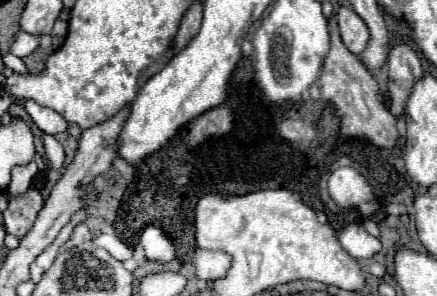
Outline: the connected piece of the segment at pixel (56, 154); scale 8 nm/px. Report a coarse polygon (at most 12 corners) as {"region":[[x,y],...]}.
{"region":[[43,134],[46,157],[59,170],[65,161],[62,145]]}

